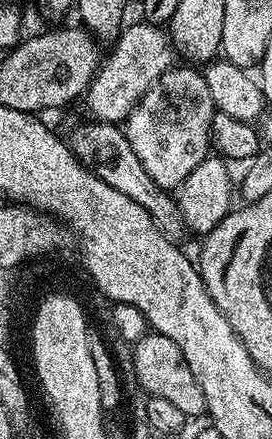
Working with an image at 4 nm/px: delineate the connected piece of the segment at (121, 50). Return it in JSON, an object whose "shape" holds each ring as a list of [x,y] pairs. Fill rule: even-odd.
{"shape":[[[125,24],[120,36],[111,46],[112,54],[107,54],[100,68],[97,69],[92,82],[88,84],[86,102],[93,118],[98,121],[124,123],[128,120],[133,108],[142,99],[160,76],[173,68],[174,50],[172,39],[159,25]]]}

